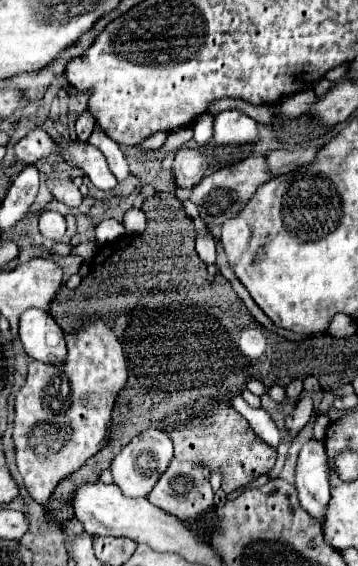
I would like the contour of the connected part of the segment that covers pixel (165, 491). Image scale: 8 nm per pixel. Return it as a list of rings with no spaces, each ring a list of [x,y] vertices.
[[[173,460],[169,464],[167,472],[161,476],[161,480],[151,490],[149,502],[155,504],[155,506],[159,506],[165,512],[177,516],[179,520],[195,520],[197,516],[203,516],[205,512],[209,512],[211,508],[215,508],[209,476],[211,476],[211,470],[205,468],[203,464]]]

